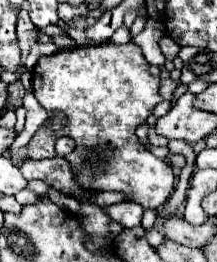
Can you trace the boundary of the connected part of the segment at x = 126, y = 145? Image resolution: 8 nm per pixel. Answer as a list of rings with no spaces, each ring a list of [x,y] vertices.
[[[132,41],[124,43],[124,45],[102,43],[96,47],[58,49],[54,55],[40,57],[36,67],[32,69],[34,95],[36,95],[38,103],[46,109],[48,117],[62,113],[66,117],[66,123],[62,125],[62,129],[56,129],[56,131],[50,129],[46,123],[40,125],[36,135],[26,145],[28,159],[56,157],[56,151],[54,151],[56,139],[72,137],[76,143],[76,149],[70,155],[66,155],[64,159],[70,163],[72,173],[84,191],[90,191],[90,193],[120,191],[120,193],[126,193],[128,201],[134,201],[134,203],[142,205],[144,209],[160,209],[174,189],[174,171],[166,161],[162,161],[162,159],[154,157],[150,151],[146,151],[134,133],[136,127],[144,125],[148,115],[162,101],[162,97],[158,95],[158,85],[160,85],[160,77],[150,73],[148,61],[144,59],[140,47],[134,45]]]

